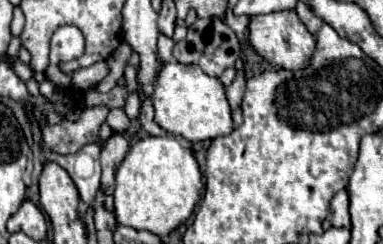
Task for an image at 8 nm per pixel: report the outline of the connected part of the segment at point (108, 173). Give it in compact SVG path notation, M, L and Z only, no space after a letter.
M112 132L112 136L102 144L100 152L100 164L102 164L102 190L108 194L106 208L112 210L112 188L114 188L114 176L124 160L126 152L130 148L128 138L122 132Z

